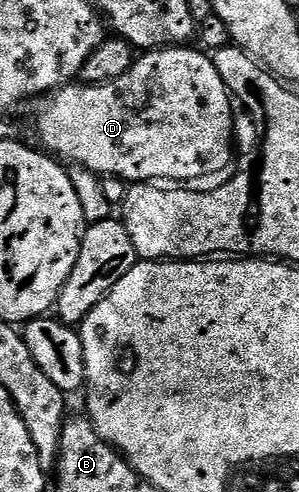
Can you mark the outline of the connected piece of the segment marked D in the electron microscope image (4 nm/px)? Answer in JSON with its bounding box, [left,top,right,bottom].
[35,44,233,184]

